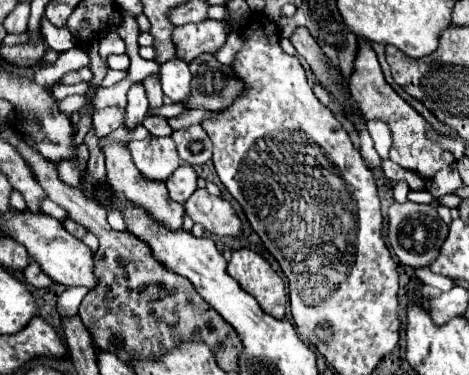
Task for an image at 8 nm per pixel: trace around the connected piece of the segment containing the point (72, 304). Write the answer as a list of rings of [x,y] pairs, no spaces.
[[[84,286],[66,288],[60,294],[60,298],[58,298],[58,312],[60,312],[60,316],[72,316],[72,314],[76,314],[82,298],[86,296],[86,292],[88,292],[88,288],[84,288]]]

